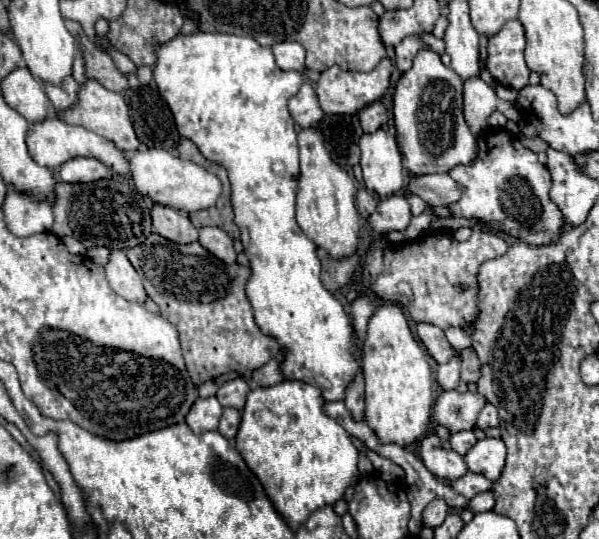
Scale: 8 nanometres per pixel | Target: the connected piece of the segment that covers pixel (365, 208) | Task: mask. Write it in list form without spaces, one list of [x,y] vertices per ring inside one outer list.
[[[366,189],[356,191],[356,207],[362,217],[368,217],[376,209],[376,205],[378,205],[378,199],[372,193],[368,193]]]

